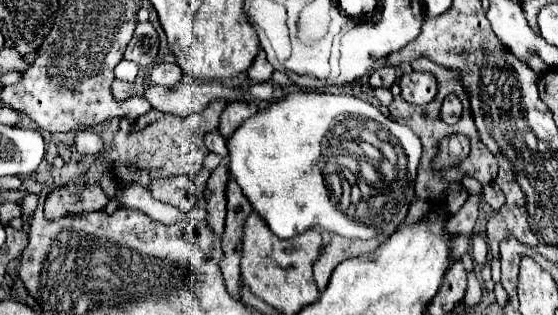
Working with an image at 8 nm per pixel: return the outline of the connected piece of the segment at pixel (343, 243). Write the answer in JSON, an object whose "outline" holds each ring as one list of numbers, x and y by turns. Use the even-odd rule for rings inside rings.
{"outline":[[332,236,330,244,322,250,320,258,314,264,314,280,320,292,326,290,328,280,334,272,334,268,344,262,346,258,354,258,354,256,362,256,366,252,372,252,378,248,378,240,348,240,342,236]]}

